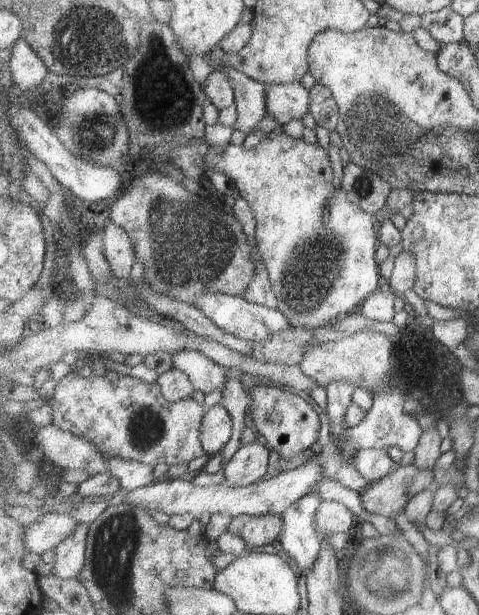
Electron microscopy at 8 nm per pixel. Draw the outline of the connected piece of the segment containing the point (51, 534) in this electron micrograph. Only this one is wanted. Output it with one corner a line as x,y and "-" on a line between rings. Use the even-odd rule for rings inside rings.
44,512
36,522
26,526
24,545
29,552
44,555
46,551
54,551
75,529
78,521
71,514

